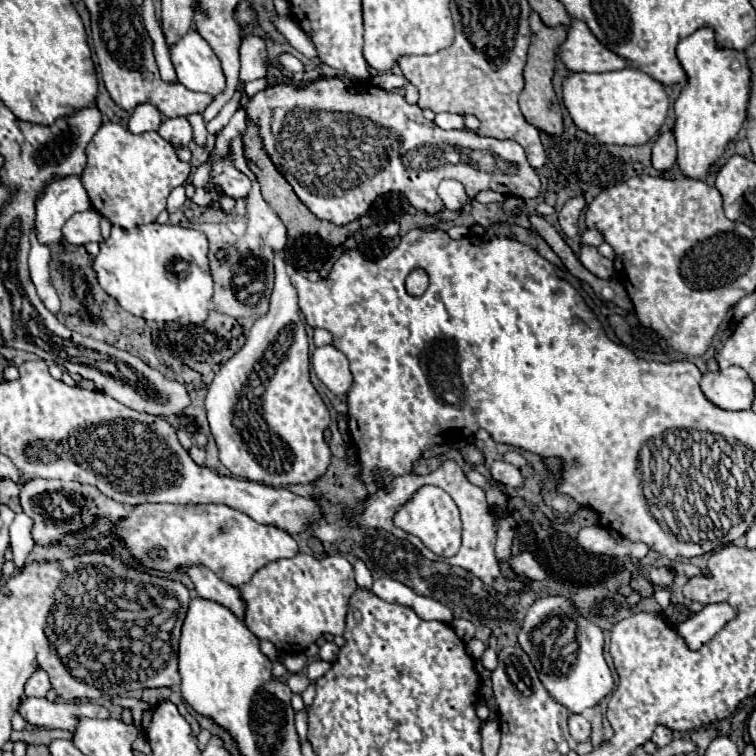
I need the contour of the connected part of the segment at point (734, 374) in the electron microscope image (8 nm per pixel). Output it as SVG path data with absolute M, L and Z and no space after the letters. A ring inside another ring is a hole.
M737 366L705 372L701 390L709 402L723 410L749 410L753 402L753 382L747 372Z

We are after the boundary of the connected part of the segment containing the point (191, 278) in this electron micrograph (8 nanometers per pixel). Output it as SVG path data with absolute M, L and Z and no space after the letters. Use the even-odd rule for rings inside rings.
M143 224L135 230L119 226L111 228L111 236L101 242L97 258L93 258L93 272L97 274L99 286L115 298L123 310L133 316L155 322L179 322L179 324L201 324L207 318L209 302L213 296L213 278L207 262L207 238L203 232L173 224Z

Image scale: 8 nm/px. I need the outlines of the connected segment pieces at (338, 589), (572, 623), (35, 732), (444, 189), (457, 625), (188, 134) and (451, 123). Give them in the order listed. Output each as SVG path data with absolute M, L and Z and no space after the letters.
M309 554L277 560L257 570L253 580L239 586L247 602L247 628L263 640L271 640L281 652L303 652L305 642L313 644L325 630L345 632L349 596L357 590L353 566L339 554L325 556L323 562Z
M563 596L541 598L529 608L519 632L519 646L537 668L549 696L571 714L597 706L613 690L611 670L603 658L603 632L583 618Z
M33 728L33 730L21 730L21 732L13 732L11 740L13 742L25 742L25 744L49 744L55 738L65 738L71 740L71 734L65 730L49 730L49 728Z
M443 180L439 184L439 198L443 200L447 210L461 210L467 204L467 194L461 182L457 180Z
M453 618L449 622L449 626L457 632L457 636L461 636L461 640L469 642L469 638L473 638L475 634L475 626L469 622L469 620L459 620L459 618Z
M185 116L163 120L161 128L159 128L159 136L169 140L173 146L187 146L193 140L191 124L187 122Z
M441 112L435 116L435 124L443 130L453 130L453 128L463 128L463 116L459 114L449 114L449 112Z

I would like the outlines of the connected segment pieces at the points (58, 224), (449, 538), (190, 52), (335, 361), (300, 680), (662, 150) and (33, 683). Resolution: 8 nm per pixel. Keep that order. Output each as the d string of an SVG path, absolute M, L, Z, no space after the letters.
M65 176L45 186L43 196L37 200L37 234L43 244L61 242L61 228L75 212L89 210L91 200L85 192L81 178Z
M425 486L421 488L407 506L403 506L397 514L395 514L395 524L399 528L403 528L405 532L417 536L431 552L451 558L457 554L459 546L461 546L461 520L459 520L459 510L453 502L453 498L435 488L435 486Z
M191 28L169 52L177 78L185 88L211 96L217 96L225 90L221 62L195 28Z
M327 344L327 346L319 346L313 350L311 356L311 364L315 368L317 378L335 394L345 394L351 384L353 384L353 376L349 370L349 362L345 358L343 352L339 352L335 346Z
M303 672L291 674L291 676L289 676L289 680L287 680L287 686L289 686L293 692L301 694L301 692L303 692L303 690L309 686L309 678L307 678Z
M671 130L659 134L659 138L655 140L653 144L653 166L659 170L659 172L665 172L669 170L673 164L675 164L675 158L677 158L677 146L675 146L675 136Z
M37 668L33 672L33 676L27 680L25 684L25 696L37 696L37 698L43 698L51 688L51 682L49 682L49 676L45 674L45 670Z

